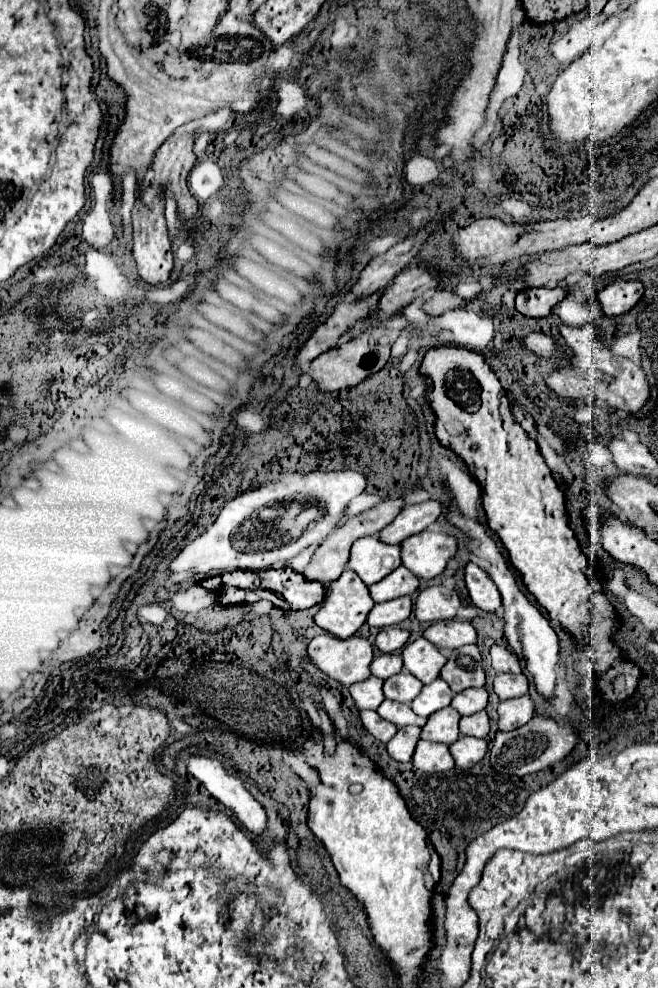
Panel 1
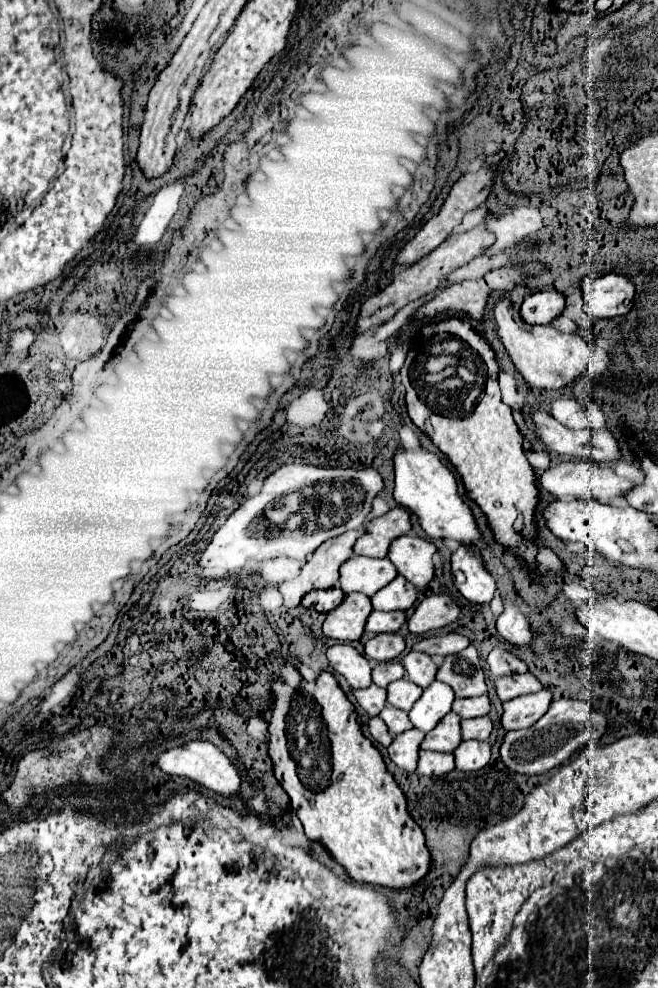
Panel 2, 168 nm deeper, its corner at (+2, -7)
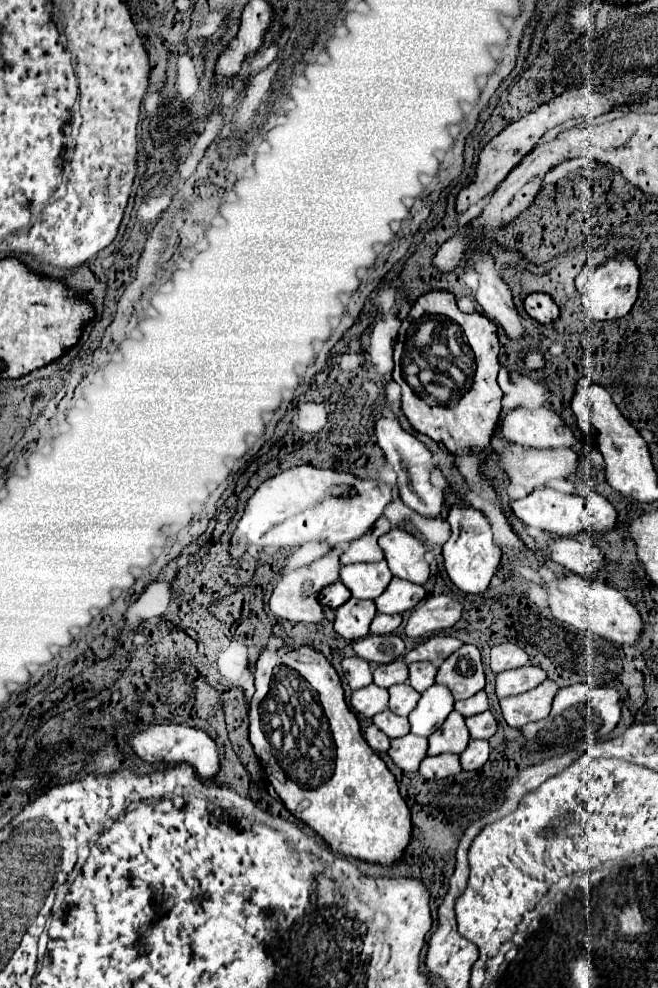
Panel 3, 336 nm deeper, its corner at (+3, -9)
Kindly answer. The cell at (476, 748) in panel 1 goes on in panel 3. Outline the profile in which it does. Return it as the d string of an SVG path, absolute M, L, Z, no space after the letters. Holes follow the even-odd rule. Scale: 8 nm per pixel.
M470 739L468 747L460 753L460 763L464 771L474 771L480 769L490 755L490 747L488 741L478 741L478 739Z

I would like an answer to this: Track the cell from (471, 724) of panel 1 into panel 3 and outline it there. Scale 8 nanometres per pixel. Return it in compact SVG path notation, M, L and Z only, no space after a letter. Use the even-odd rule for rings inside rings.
M490 711L468 717L466 727L468 727L472 739L490 739L496 733L496 721L494 721Z

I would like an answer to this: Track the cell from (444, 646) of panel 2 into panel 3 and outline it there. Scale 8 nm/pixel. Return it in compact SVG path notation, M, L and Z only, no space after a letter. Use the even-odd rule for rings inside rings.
M434 635L430 637L426 643L414 647L404 659L406 663L414 663L414 661L436 661L436 659L448 659L448 655L452 655L454 651L458 651L462 647L462 641L458 641L456 637L448 637L448 635Z

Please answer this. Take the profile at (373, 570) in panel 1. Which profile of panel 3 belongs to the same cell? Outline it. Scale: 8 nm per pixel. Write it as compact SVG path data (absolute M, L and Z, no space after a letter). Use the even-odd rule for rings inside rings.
M386 561L378 563L356 563L340 569L342 583L350 589L356 599L376 599L380 597L388 583L392 581L392 573Z

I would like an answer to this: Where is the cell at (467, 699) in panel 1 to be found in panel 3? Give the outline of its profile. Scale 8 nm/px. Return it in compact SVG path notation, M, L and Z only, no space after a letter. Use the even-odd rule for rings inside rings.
M478 691L476 695L472 695L472 697L466 699L466 701L456 701L456 703L454 703L454 709L456 709L460 715L464 715L464 717L478 715L478 713L482 713L482 711L488 709L488 697L486 697L484 691Z

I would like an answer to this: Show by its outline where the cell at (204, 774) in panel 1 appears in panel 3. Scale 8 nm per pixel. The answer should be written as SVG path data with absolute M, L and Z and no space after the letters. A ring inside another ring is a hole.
M146 725L140 729L138 735L130 737L130 745L146 763L166 763L166 765L188 763L204 781L214 781L220 771L218 747L214 739L200 729L192 729L184 725Z

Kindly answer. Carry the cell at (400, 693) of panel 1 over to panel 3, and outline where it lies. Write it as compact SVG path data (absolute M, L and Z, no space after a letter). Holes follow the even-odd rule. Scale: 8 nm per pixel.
M400 683L388 689L390 693L390 711L396 715L406 717L418 703L420 693L416 689L412 689L408 683Z

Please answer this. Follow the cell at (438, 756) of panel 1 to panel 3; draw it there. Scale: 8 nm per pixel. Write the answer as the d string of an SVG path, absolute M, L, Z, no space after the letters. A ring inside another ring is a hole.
M450 753L426 757L426 759L422 759L420 769L418 769L418 773L422 773L422 777L426 777L426 779L444 779L450 775L458 775L460 771L462 771L462 767L460 767L458 755L450 755Z

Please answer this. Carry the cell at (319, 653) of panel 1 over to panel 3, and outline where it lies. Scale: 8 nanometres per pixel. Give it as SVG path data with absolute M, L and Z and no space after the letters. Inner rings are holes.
M346 657L346 659L342 659L342 669L344 669L344 677L346 677L348 685L354 691L372 683L370 665L368 665L368 661L364 661L360 657Z

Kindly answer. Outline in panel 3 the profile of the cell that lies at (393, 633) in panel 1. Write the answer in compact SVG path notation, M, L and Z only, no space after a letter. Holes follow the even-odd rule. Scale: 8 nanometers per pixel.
M366 635L354 643L358 657L374 663L390 663L404 655L404 641L398 635Z

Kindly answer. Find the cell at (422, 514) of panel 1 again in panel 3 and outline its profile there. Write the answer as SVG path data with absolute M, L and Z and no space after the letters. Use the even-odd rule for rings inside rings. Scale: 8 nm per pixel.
M382 515L376 519L374 527L370 527L370 531L366 531L366 535L362 535L360 539L354 539L348 549L342 553L340 563L342 565L350 565L350 563L372 563L372 561L382 561L384 553L378 547L378 537L388 533L392 529L392 523Z

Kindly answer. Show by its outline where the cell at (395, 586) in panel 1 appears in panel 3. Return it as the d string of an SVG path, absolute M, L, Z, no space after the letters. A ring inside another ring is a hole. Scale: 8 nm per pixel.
M394 577L386 591L376 599L376 607L378 613L404 613L414 609L424 599L424 595L426 591L422 585Z

